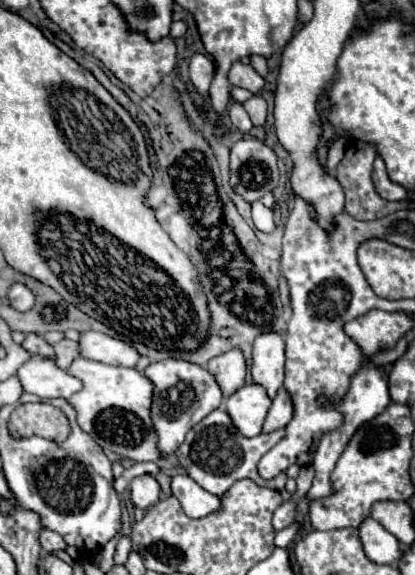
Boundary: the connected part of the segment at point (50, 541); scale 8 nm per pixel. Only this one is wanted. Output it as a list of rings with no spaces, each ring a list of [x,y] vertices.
[[[43,529],[39,539],[41,539],[41,547],[45,553],[55,553],[55,551],[61,551],[67,547],[65,539],[59,533],[53,533],[51,529]]]

